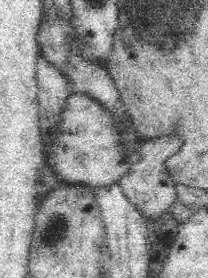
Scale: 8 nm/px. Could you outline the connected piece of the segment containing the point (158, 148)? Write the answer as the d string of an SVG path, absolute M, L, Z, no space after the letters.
M158 138L158 140L144 140L142 143L142 158L131 168L131 173L120 178L115 184L120 187L124 199L133 207L133 210L148 224L152 224L164 213L168 212L176 199L174 182L165 177L164 160L171 156L180 147L181 142L176 138Z

